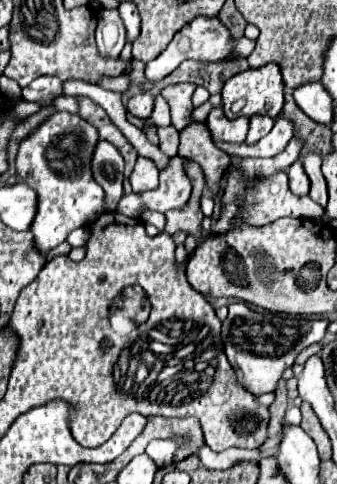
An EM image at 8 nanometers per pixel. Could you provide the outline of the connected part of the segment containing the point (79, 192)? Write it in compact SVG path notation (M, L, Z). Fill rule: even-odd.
M58 112L48 118L32 136L20 144L16 170L20 182L30 184L38 192L38 214L32 222L36 248L42 254L66 240L70 230L92 224L104 210L104 190L94 182L90 160L98 142L98 132L78 114Z

